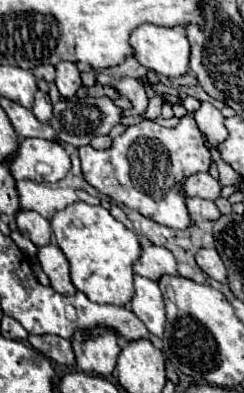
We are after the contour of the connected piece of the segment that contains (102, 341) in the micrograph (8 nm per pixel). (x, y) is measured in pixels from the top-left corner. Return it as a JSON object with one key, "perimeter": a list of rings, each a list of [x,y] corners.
{"perimeter":[[[102,327],[90,331],[78,331],[78,335],[74,335],[72,339],[72,349],[76,355],[76,363],[82,371],[102,377],[114,371],[116,359],[120,355],[118,335]]]}

